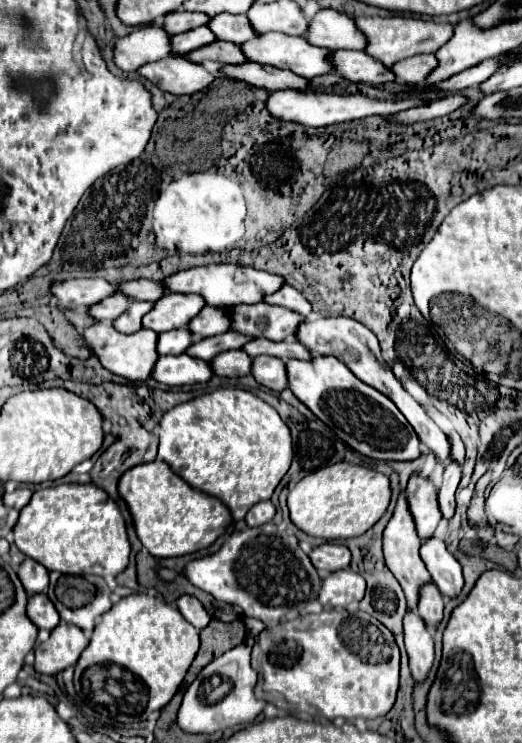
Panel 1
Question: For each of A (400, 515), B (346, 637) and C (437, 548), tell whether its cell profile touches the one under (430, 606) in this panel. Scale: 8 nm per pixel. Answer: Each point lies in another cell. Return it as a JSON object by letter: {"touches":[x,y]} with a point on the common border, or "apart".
{"A":{"touches":[418,593]},"B":"apart","C":{"touches":[439,589]}}

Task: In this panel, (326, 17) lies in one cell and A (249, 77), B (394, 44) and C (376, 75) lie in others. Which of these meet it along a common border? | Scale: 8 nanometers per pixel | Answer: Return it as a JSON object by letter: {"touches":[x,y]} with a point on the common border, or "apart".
{"A":"apart","B":{"touches":[361,32]},"C":{"touches":[346,49]}}

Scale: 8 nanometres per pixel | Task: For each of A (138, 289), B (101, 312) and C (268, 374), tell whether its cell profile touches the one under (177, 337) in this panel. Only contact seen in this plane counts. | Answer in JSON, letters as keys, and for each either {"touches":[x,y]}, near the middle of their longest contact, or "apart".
{"A":"apart","B":"apart","C":"apart"}

